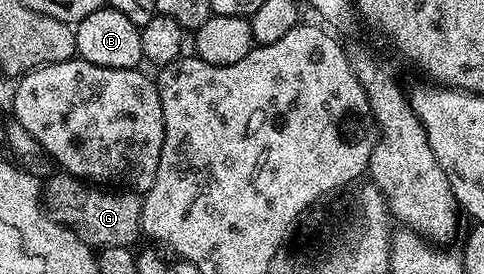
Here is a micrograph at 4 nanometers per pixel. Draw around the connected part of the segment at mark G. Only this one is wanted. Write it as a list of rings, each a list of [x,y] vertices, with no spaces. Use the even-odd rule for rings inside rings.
[[[58,171],[55,177],[44,181],[44,205],[52,214],[53,220],[60,225],[71,229],[80,240],[90,246],[91,250],[101,251],[108,247],[130,247],[133,241],[140,237],[140,226],[142,224],[142,197],[134,191],[114,191],[109,193],[109,188],[95,187],[85,180],[70,176],[65,171]]]

